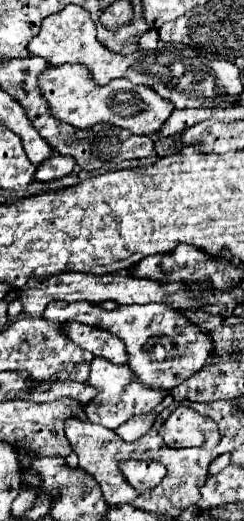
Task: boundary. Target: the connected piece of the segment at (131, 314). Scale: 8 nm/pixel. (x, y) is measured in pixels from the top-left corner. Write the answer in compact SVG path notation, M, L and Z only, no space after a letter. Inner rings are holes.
M51 302L47 304L47 310L43 312L43 318L51 322L83 322L89 326L97 326L99 330L105 330L109 334L115 334L119 340L125 342L127 348L127 366L135 372L137 380L151 388L161 390L173 390L183 380L191 378L195 372L199 372L207 360L207 356L213 350L211 338L195 324L191 324L183 314L173 310L171 306L159 306L159 304L147 304L147 306L119 306L117 310L103 310L93 302ZM157 344L163 344L167 350L167 356L163 360L157 360L153 354L153 348Z

